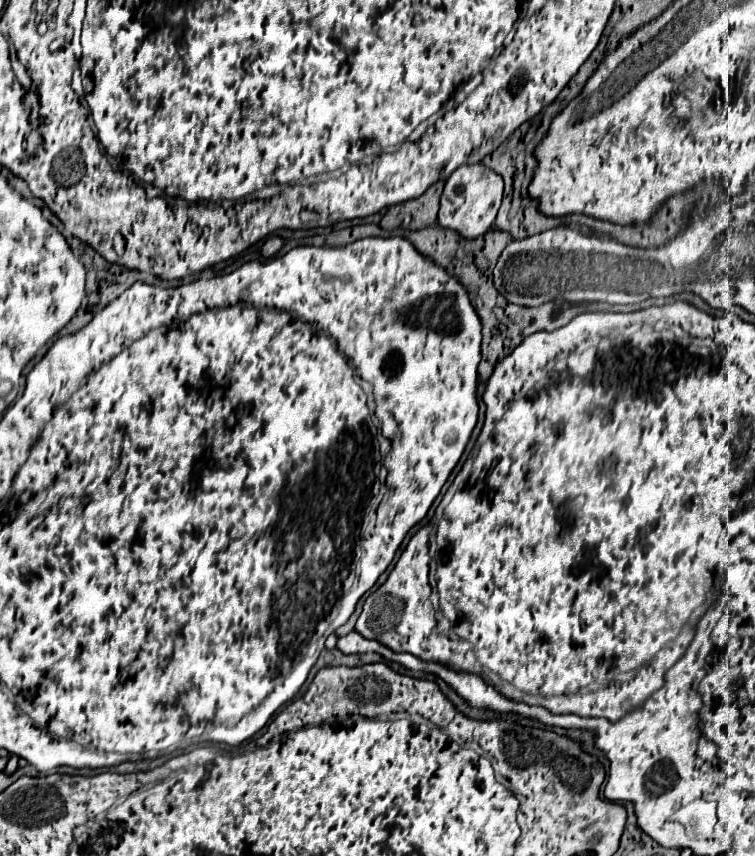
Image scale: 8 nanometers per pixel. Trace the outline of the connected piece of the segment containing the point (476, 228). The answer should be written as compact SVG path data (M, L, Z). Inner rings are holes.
M484 164L460 166L446 180L442 200L440 200L440 212L438 212L440 226L454 228L467 239L486 233L492 226L500 208L502 190L504 190L502 176L498 176L494 170L486 168Z

